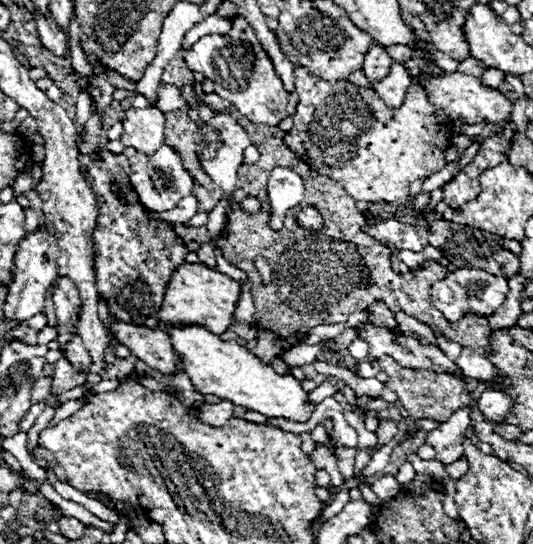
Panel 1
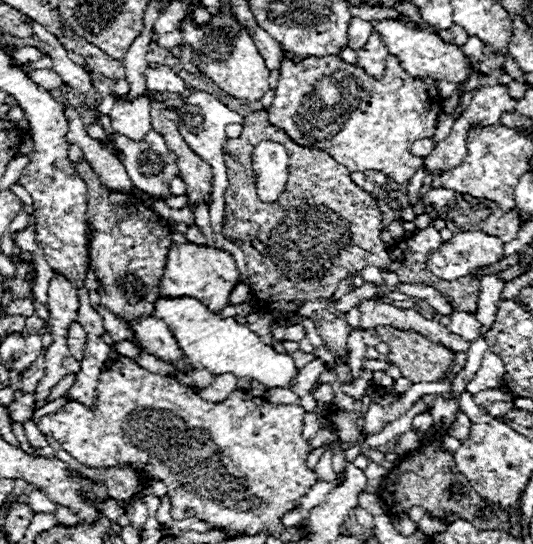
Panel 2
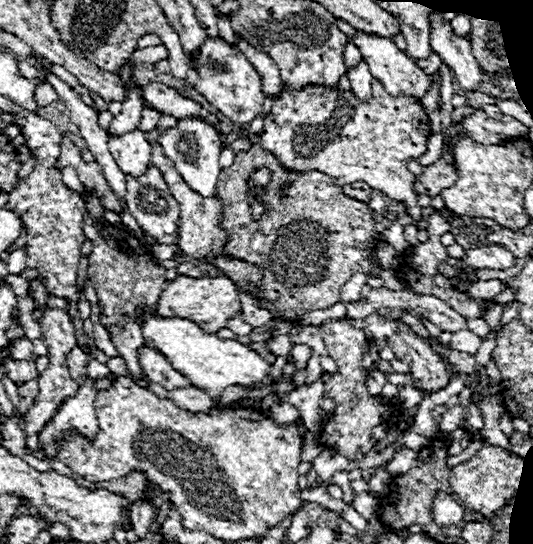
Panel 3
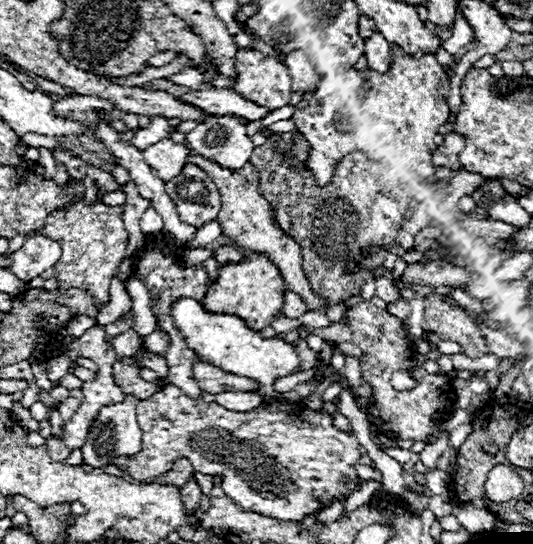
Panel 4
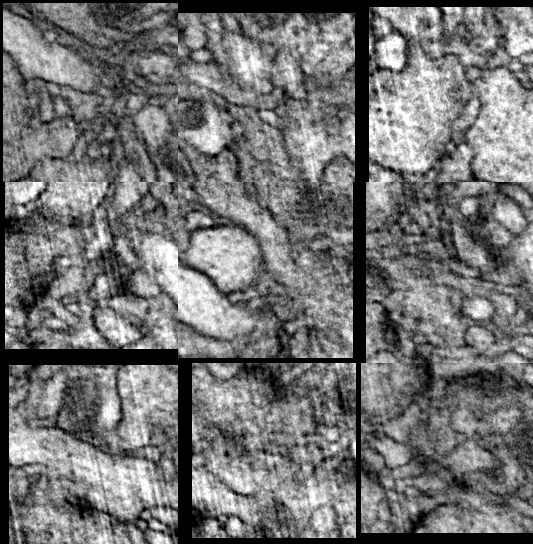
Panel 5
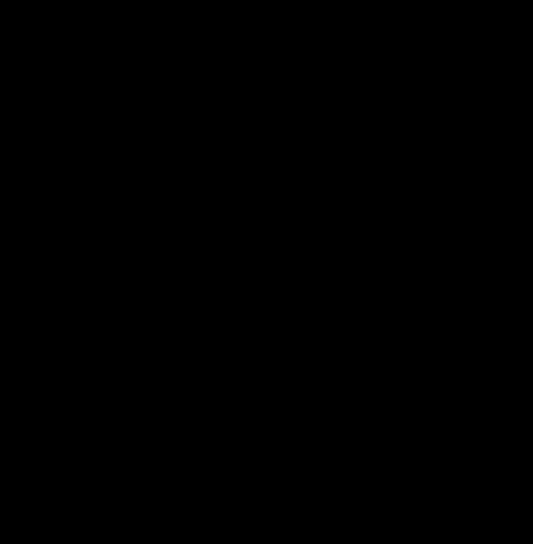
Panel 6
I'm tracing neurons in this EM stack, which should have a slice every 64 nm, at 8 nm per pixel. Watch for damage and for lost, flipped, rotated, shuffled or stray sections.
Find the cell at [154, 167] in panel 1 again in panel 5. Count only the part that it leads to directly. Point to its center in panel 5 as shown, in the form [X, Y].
[177, 169]

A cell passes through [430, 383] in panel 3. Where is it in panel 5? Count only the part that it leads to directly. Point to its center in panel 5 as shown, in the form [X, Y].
[425, 300]

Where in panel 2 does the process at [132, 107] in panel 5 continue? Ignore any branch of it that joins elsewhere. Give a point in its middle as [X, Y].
[135, 61]

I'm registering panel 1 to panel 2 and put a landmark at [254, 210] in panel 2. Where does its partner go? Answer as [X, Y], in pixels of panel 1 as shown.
[263, 235]

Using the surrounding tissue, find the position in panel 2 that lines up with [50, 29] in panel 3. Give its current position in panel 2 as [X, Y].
[58, 11]

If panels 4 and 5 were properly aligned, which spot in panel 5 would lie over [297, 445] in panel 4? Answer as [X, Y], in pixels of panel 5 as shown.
[267, 419]

